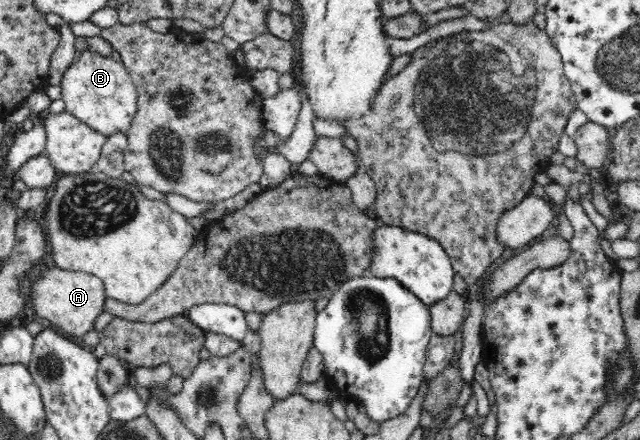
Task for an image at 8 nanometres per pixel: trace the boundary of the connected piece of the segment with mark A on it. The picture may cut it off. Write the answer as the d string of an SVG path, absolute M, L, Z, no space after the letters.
M50 265L37 276L29 291L29 303L39 319L50 321L63 332L82 336L93 330L95 319L103 312L106 296L101 279L79 271L65 271Z

